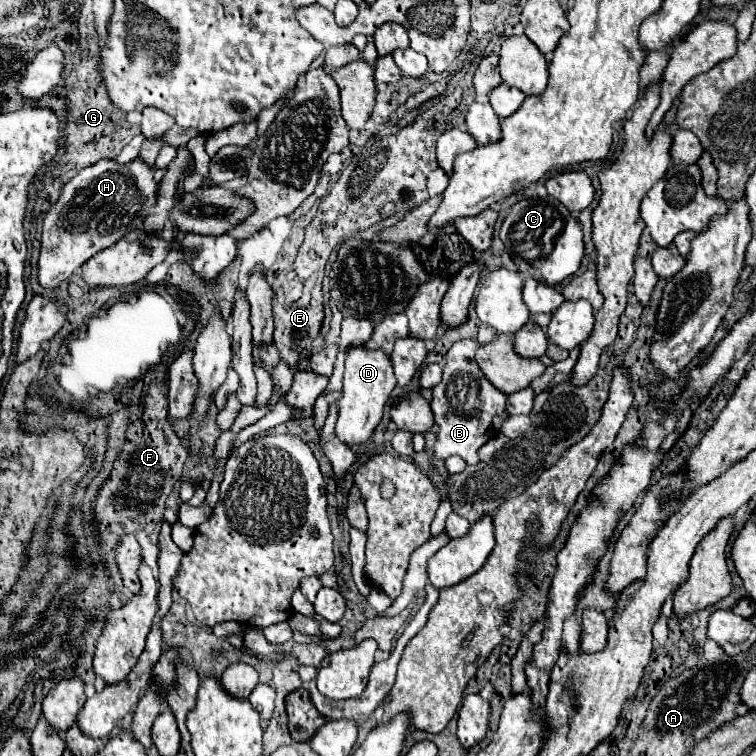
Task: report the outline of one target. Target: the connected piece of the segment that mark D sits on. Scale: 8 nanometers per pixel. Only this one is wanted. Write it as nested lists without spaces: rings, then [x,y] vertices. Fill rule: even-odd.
[[[363,347],[349,349],[347,359],[345,359],[343,397],[337,403],[339,405],[339,417],[337,417],[335,433],[337,433],[339,441],[349,445],[351,449],[367,443],[373,437],[377,425],[381,423],[385,403],[389,401],[395,385],[397,383],[395,383],[395,375],[391,369],[391,361],[381,349],[375,349],[375,351],[369,351]]]

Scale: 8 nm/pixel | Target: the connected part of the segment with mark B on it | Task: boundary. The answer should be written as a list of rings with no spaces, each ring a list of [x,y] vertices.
[[[475,339],[455,341],[453,347],[447,351],[443,379],[439,385],[433,387],[431,409],[435,413],[435,423],[439,427],[437,443],[435,443],[437,459],[459,455],[469,465],[475,465],[479,461],[479,455],[475,453],[499,433],[503,421],[507,419],[507,413],[505,413],[507,393],[501,393],[499,389],[495,389],[495,385],[491,385],[491,381],[481,373],[475,361],[475,351],[479,349],[479,345],[481,343]]]

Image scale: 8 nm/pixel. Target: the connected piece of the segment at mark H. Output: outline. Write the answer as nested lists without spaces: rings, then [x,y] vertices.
[[[103,159],[81,169],[63,187],[59,201],[45,215],[37,275],[39,283],[43,287],[57,287],[95,253],[117,243],[129,231],[143,227],[145,215],[149,215],[157,203],[157,189],[155,165],[145,165],[141,159],[125,165],[115,159]]]

